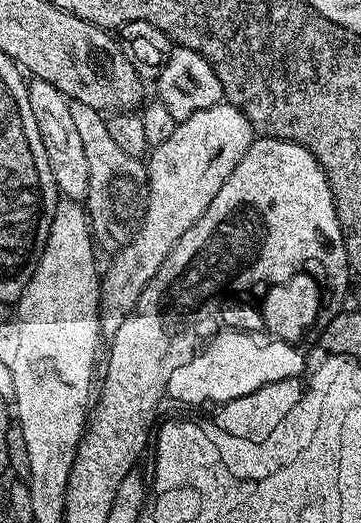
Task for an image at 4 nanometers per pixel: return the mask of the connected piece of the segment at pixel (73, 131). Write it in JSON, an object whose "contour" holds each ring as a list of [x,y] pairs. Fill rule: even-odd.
{"contour":[[[27,82],[29,108],[33,108],[33,120],[37,120],[37,132],[41,132],[41,144],[45,144],[45,156],[49,156],[49,168],[53,168],[53,180],[60,195],[74,202],[83,202],[89,192],[89,164],[85,161],[85,147],[81,145],[73,115],[69,113],[69,100],[53,84],[35,86]]]}

